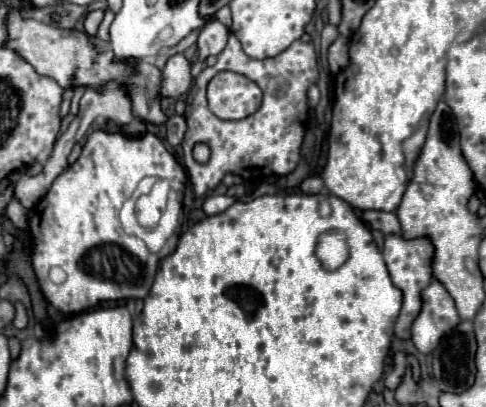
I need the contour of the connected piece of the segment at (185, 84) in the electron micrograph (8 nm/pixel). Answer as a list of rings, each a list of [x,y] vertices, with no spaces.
[[[175,54],[167,60],[161,70],[161,88],[159,98],[181,98],[193,84],[189,62],[183,54]]]

